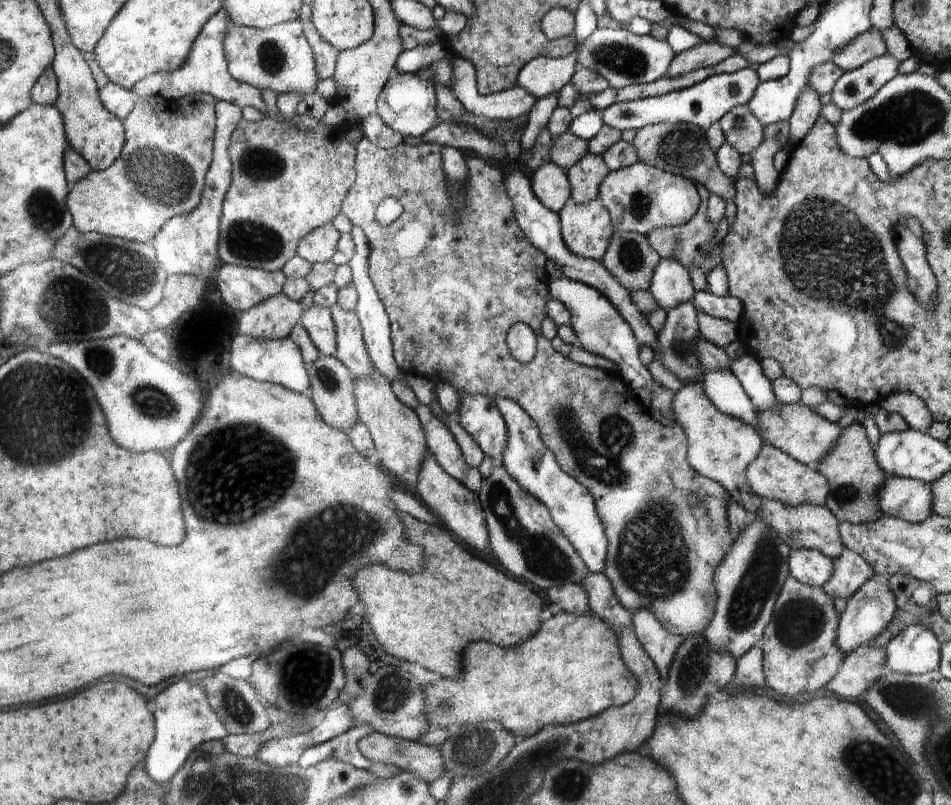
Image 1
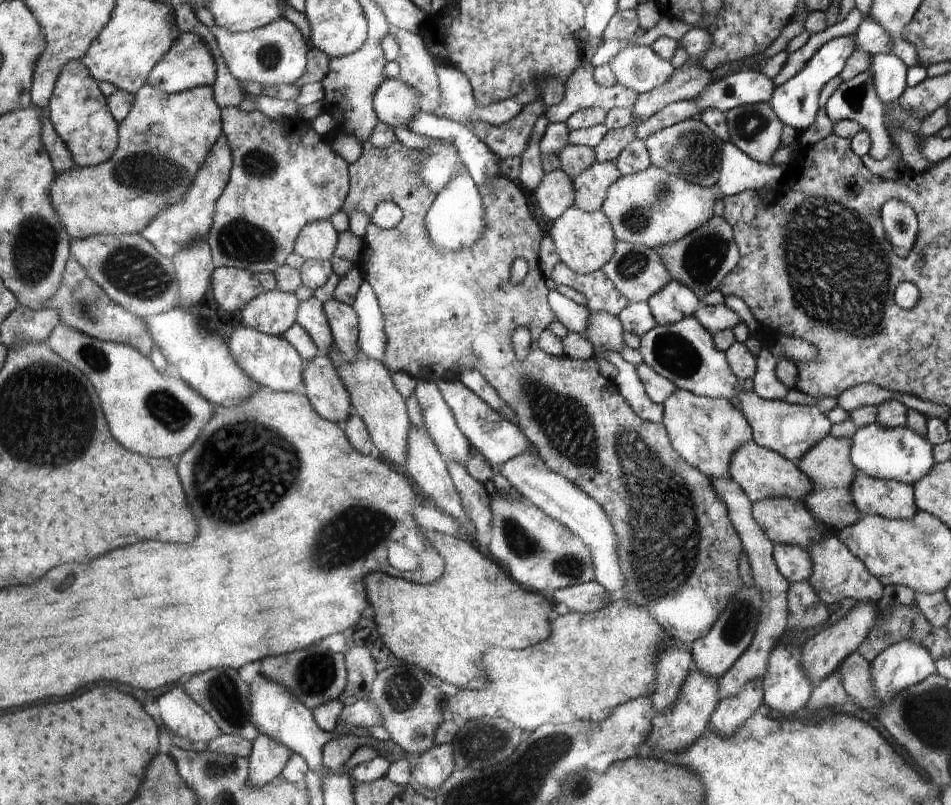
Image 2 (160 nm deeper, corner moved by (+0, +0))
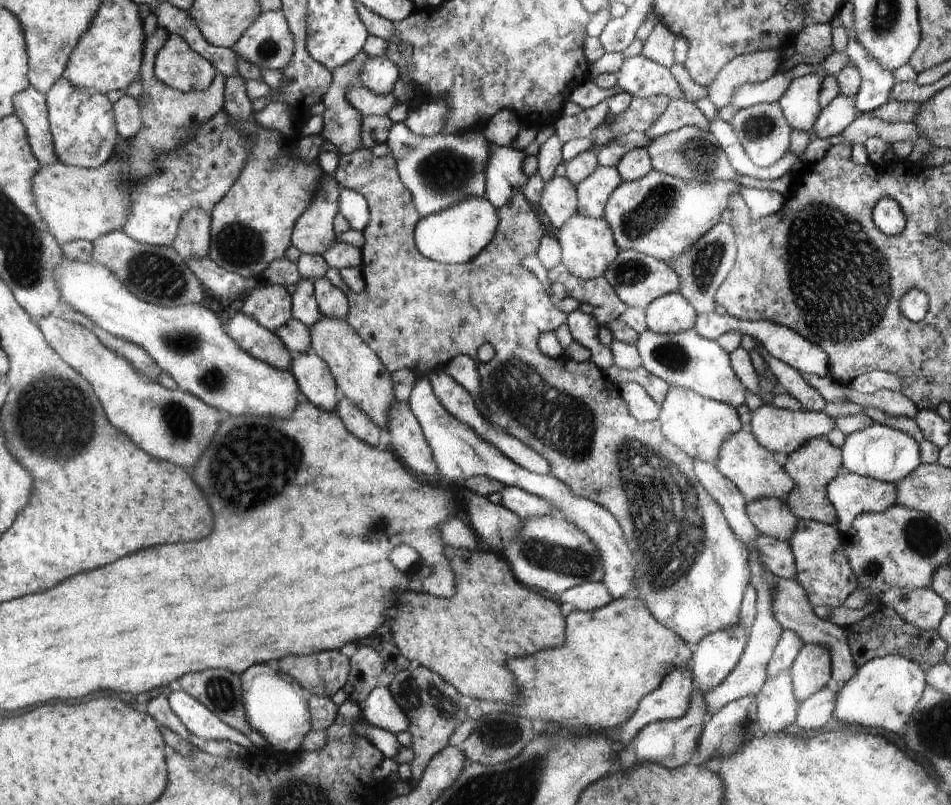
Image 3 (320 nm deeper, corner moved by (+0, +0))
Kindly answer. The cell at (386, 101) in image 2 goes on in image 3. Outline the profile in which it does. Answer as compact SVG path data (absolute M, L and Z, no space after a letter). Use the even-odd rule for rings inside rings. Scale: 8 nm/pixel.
M359 84L348 90L348 104L354 106L362 115L386 116L396 106L396 102L399 101L394 94L376 94Z

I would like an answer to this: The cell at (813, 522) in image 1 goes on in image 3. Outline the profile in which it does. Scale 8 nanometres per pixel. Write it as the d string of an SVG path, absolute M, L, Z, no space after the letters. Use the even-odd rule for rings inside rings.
M774 497L746 501L745 515L759 533L785 541L799 522L787 502Z

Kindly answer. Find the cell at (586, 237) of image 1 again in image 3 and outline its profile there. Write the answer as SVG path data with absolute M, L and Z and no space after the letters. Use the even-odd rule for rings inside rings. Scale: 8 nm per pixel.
M576 214L564 226L560 226L557 235L561 248L561 263L564 263L570 273L585 281L604 277L620 253L620 248L615 242L614 232L604 218L591 219Z

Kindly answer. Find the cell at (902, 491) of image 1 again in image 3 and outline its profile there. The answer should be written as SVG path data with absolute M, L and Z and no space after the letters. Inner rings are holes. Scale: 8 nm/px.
M843 466L838 476L827 486L827 497L831 499L832 506L838 511L838 524L836 528L844 534L853 526L853 520L864 513L881 513L896 505L897 488L895 484L882 482L870 477L848 472Z

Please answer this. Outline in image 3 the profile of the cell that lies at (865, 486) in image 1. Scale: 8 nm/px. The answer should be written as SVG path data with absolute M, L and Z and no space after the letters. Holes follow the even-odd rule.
M827 437L811 439L788 455L784 470L794 479L795 488L784 501L790 507L791 513L798 519L818 521L836 527L839 521L838 511L827 497L827 486L835 480L842 466L841 448L833 446Z

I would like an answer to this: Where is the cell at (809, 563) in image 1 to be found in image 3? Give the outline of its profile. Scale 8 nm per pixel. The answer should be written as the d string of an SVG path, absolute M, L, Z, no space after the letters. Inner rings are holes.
M758 533L749 543L743 540L747 547L749 562L759 564L764 572L783 579L794 579L798 572L795 567L794 552L788 540L780 540Z

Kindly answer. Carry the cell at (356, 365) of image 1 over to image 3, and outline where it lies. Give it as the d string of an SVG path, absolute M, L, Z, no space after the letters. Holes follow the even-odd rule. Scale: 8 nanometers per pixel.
M320 278L313 284L315 287L315 298L318 300L319 310L326 318L340 318L345 320L349 314L348 296L328 278Z

